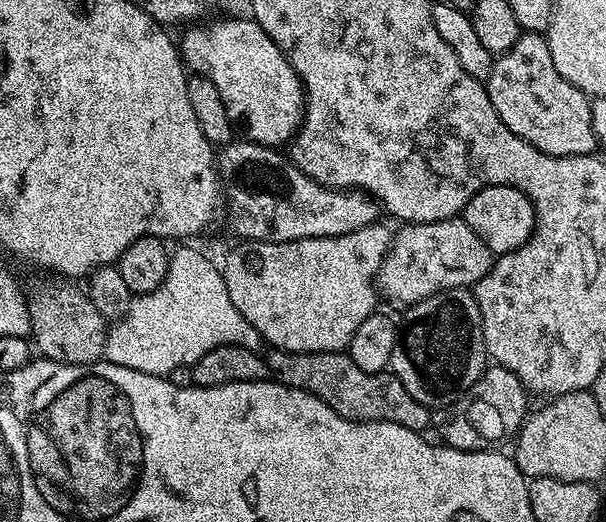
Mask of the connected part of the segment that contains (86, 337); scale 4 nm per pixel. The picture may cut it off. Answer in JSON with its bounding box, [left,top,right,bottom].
[27,279,109,365]

